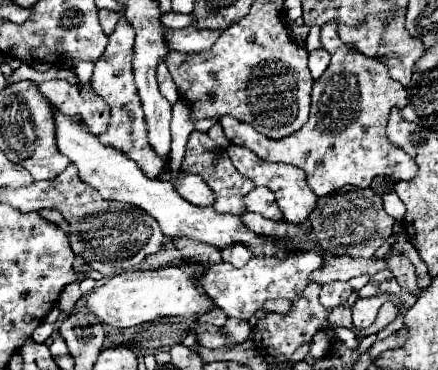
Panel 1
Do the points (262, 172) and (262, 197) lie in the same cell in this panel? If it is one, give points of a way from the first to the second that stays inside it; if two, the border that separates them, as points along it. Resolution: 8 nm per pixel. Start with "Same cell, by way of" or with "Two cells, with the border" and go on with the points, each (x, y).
Two cells, with the border (256, 186), (268, 187), (273, 192), (273, 195), (275, 196), (275, 201), (277, 202), (279, 209), (282, 211), (284, 220)

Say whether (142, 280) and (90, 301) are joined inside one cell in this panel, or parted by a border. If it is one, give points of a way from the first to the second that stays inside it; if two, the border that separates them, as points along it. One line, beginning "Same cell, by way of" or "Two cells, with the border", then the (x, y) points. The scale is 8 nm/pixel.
Same cell, by way of (116, 291)

